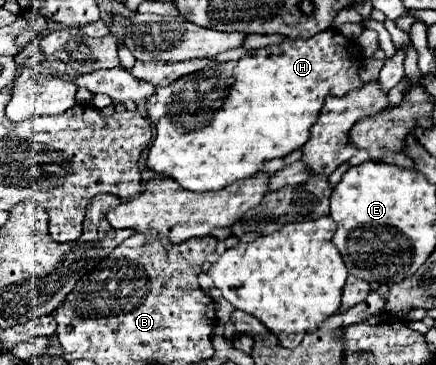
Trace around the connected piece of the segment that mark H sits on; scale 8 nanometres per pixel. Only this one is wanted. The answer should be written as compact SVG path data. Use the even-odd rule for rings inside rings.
M323 31L323 33L319 33L315 37L309 37L309 39L285 39L279 45L257 49L251 55L239 59L239 61L221 63L221 67L217 67L217 69L203 69L203 71L185 75L179 81L167 85L167 87L159 87L155 91L155 95L147 101L149 117L151 117L151 121L155 121L155 129L157 129L157 137L155 137L155 141L153 141L151 149L149 149L149 155L147 155L147 167L153 173L167 175L167 177L175 179L183 189L189 189L189 191L219 191L219 189L223 189L223 187L227 187L227 185L231 185L231 183L235 183L239 179L247 179L247 177L257 175L267 161L275 159L275 157L285 157L291 151L303 147L307 143L311 125L319 117L319 109L323 107L325 97L327 95L343 97L347 91L359 89L361 85L363 83L359 79L359 63L357 63L357 59L349 51L349 39L345 39L339 31Z

